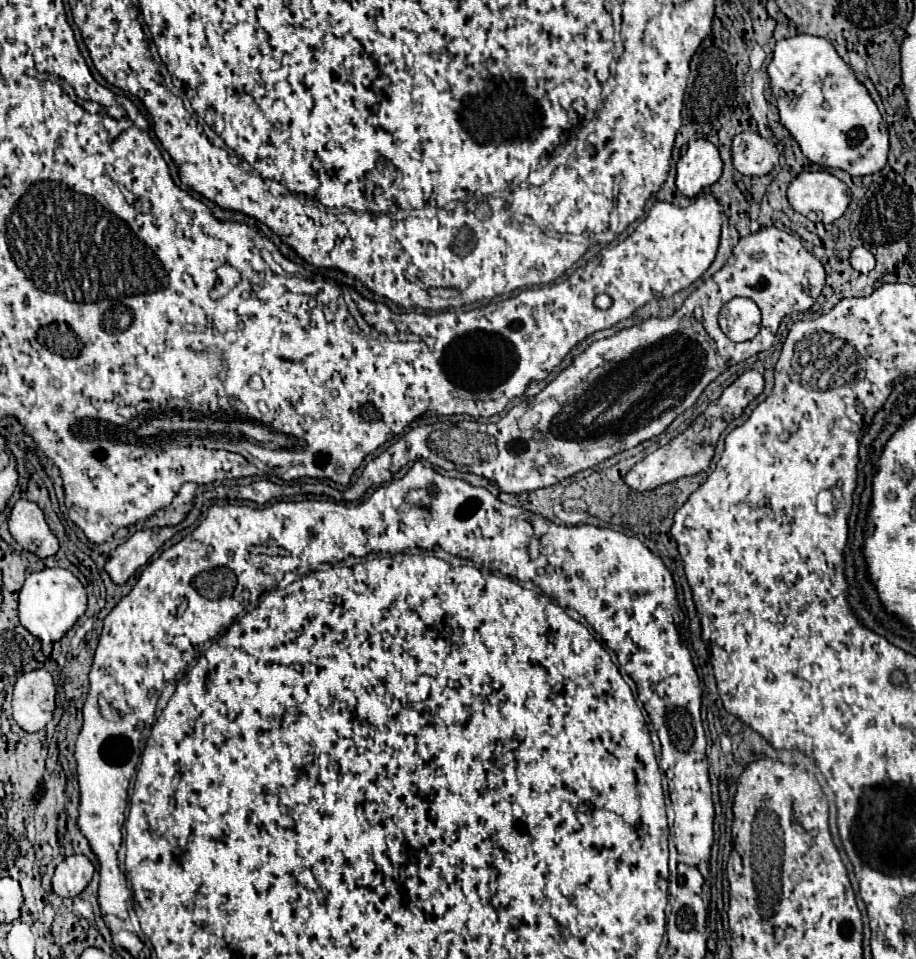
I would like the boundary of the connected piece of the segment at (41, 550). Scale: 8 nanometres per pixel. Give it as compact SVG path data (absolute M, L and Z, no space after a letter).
M20 499L14 505L10 515L10 533L26 551L42 559L58 553L58 539L50 531L42 509L28 499Z

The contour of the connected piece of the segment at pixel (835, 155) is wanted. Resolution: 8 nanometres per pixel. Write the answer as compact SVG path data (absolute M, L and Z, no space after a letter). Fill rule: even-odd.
M794 35L782 39L774 47L774 57L768 65L772 93L778 101L780 121L798 141L802 153L824 167L844 169L854 177L864 177L880 171L888 157L888 129L876 103L870 99L868 89L856 79L854 71L842 61L830 41L814 35Z

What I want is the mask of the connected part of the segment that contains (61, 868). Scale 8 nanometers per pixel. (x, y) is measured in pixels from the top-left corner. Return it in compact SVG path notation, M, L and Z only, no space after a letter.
M70 855L56 867L52 889L60 897L76 897L92 881L92 875L94 875L94 865L90 863L88 857Z

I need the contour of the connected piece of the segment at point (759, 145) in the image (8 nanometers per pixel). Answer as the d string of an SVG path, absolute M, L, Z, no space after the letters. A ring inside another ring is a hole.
M738 133L732 139L732 161L742 175L768 175L778 163L776 145L760 133Z

